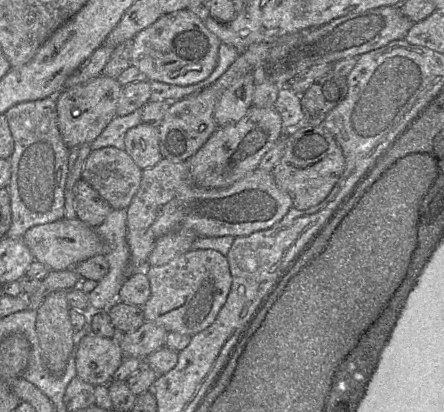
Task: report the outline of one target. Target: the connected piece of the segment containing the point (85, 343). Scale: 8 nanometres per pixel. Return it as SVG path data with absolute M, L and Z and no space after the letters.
M89 332L80 339L76 351L77 376L94 386L109 385L124 356L118 336L108 338Z

